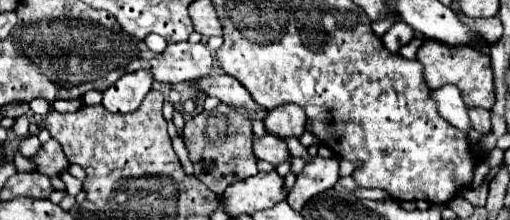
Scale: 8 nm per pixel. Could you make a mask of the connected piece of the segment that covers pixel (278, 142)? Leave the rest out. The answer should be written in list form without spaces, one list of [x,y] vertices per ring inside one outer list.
[[[268,133],[262,139],[254,137],[254,153],[258,159],[264,159],[272,165],[280,165],[292,157],[292,153],[288,151],[288,145],[282,139],[276,139],[274,135],[268,135]]]

